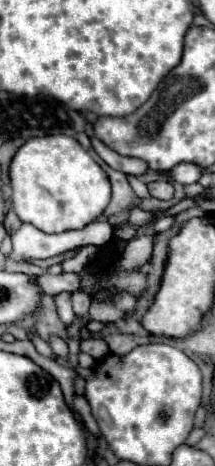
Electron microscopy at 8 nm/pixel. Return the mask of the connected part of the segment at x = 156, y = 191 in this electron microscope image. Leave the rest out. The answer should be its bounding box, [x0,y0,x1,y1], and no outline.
[147,181,173,199]

